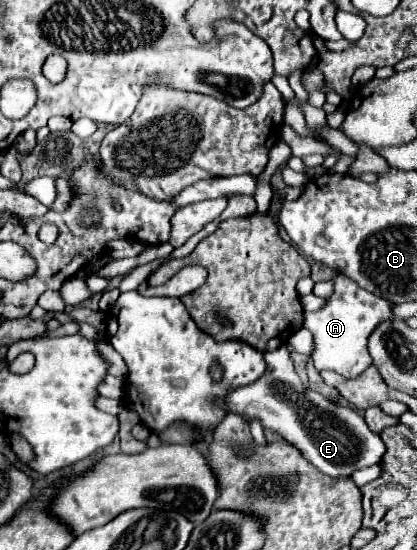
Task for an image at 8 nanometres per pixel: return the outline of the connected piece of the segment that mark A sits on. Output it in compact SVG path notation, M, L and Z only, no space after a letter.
M335 274L331 282L335 284L335 292L325 300L325 306L317 312L305 314L305 328L313 332L315 340L311 360L315 362L315 368L319 372L333 370L345 378L355 378L373 362L367 352L367 340L373 328L377 328L377 324L385 320L395 320L391 312L393 304L385 298L365 292L345 274Z

